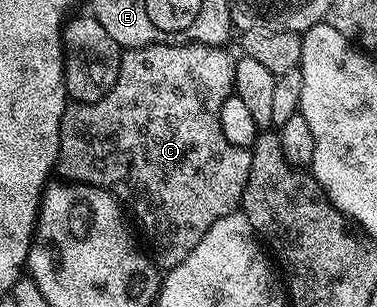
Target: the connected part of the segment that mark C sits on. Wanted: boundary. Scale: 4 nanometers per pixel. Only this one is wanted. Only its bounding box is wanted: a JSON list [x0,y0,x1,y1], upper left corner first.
[58,43,252,269]

